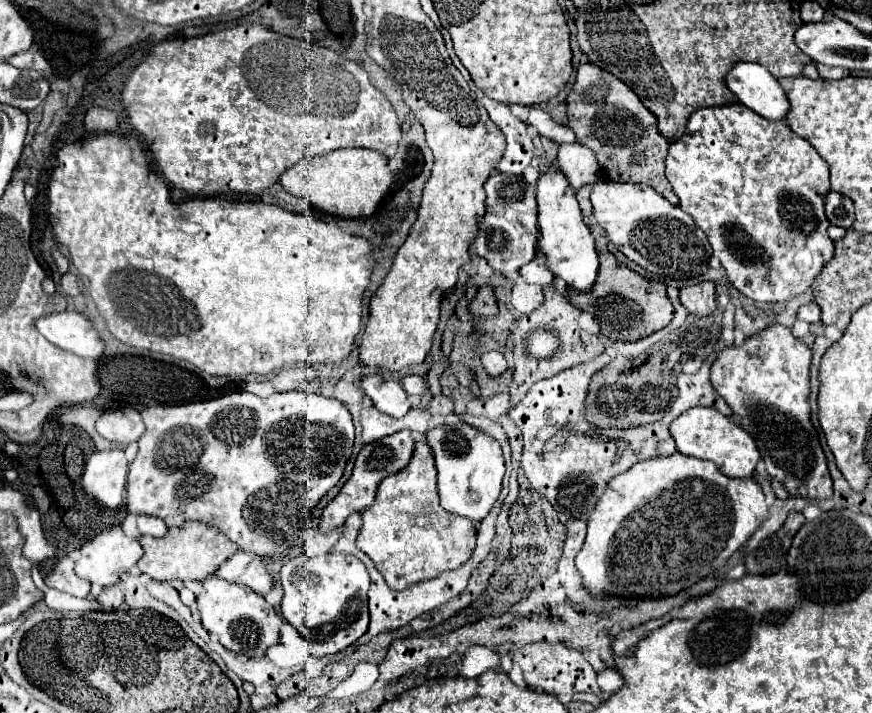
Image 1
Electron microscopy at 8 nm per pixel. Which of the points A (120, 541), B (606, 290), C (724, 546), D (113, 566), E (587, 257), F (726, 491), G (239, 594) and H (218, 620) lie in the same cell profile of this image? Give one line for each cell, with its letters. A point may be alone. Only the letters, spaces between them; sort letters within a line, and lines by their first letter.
A D
B
C F
E
G H

